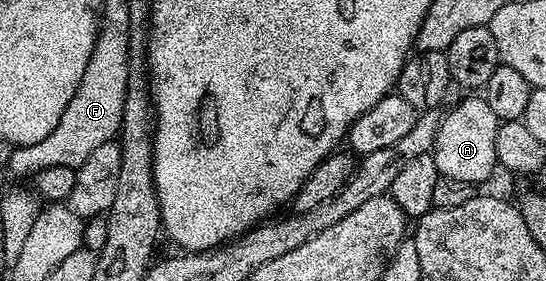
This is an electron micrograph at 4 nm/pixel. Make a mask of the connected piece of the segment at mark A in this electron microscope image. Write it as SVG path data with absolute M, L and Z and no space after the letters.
M482 96L463 97L467 98L461 99L451 111L446 111L443 114L443 123L437 132L437 140L433 151L435 163L440 174L453 176L456 180L482 184L482 182L490 180L491 173L497 170L499 166L499 161L497 160L497 132L501 123L497 116L493 116L493 108L489 108L486 98Z

